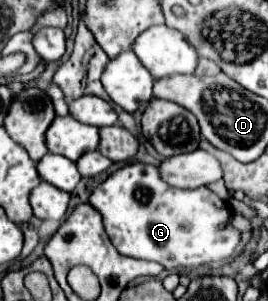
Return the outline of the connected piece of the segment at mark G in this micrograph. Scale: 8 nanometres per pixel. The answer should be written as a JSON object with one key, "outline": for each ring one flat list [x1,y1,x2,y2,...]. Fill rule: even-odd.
{"outline":[[129,163,107,177,89,197,89,203,101,213,105,233,109,235,111,243,121,255,129,255,135,259,147,259,161,263,167,271,185,271,197,269,201,265,213,261,225,261,233,255,235,247,239,245,241,233,233,227,223,227,229,217,231,209,225,201,221,201,213,191,207,187,197,189,177,189,167,185,161,177,157,167,147,163]]}

